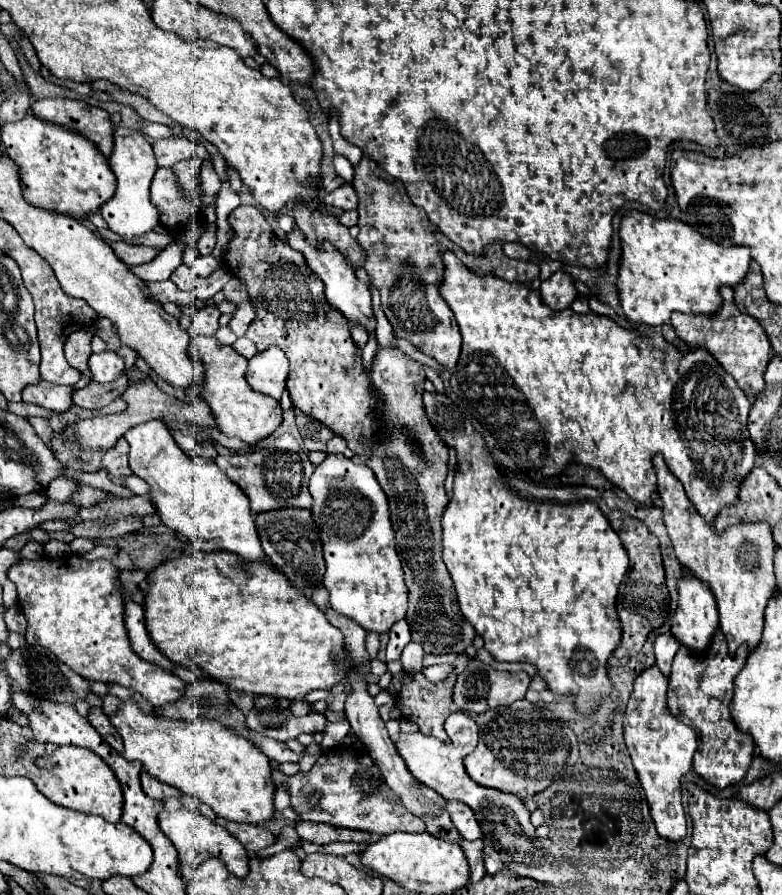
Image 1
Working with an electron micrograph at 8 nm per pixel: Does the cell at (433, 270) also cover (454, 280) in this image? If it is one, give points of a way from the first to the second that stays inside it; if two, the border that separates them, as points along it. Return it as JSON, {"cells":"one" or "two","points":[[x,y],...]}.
{"cells":"two","points":[[458,360],[462,349],[462,335],[454,313],[440,294],[445,270],[443,255],[448,250],[455,252]]}

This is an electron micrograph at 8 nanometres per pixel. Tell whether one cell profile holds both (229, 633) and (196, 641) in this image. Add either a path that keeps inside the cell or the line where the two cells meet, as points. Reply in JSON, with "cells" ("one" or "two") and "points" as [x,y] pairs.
{"cells":"one","points":[[210,632]]}

